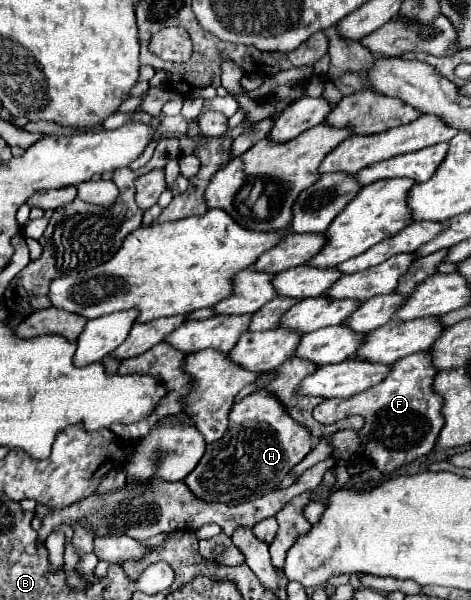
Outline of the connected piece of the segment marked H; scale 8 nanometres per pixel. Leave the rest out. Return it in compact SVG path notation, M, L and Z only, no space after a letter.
M258 390L246 396L230 410L228 432L214 444L206 446L202 462L186 478L188 488L206 502L236 504L254 500L278 490L288 472L312 450L312 434L290 418L282 402L270 390Z

